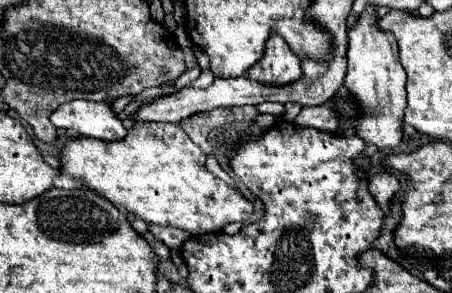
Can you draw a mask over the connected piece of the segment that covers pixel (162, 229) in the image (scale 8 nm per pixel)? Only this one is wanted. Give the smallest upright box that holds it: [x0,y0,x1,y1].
[147,224,189,250]

